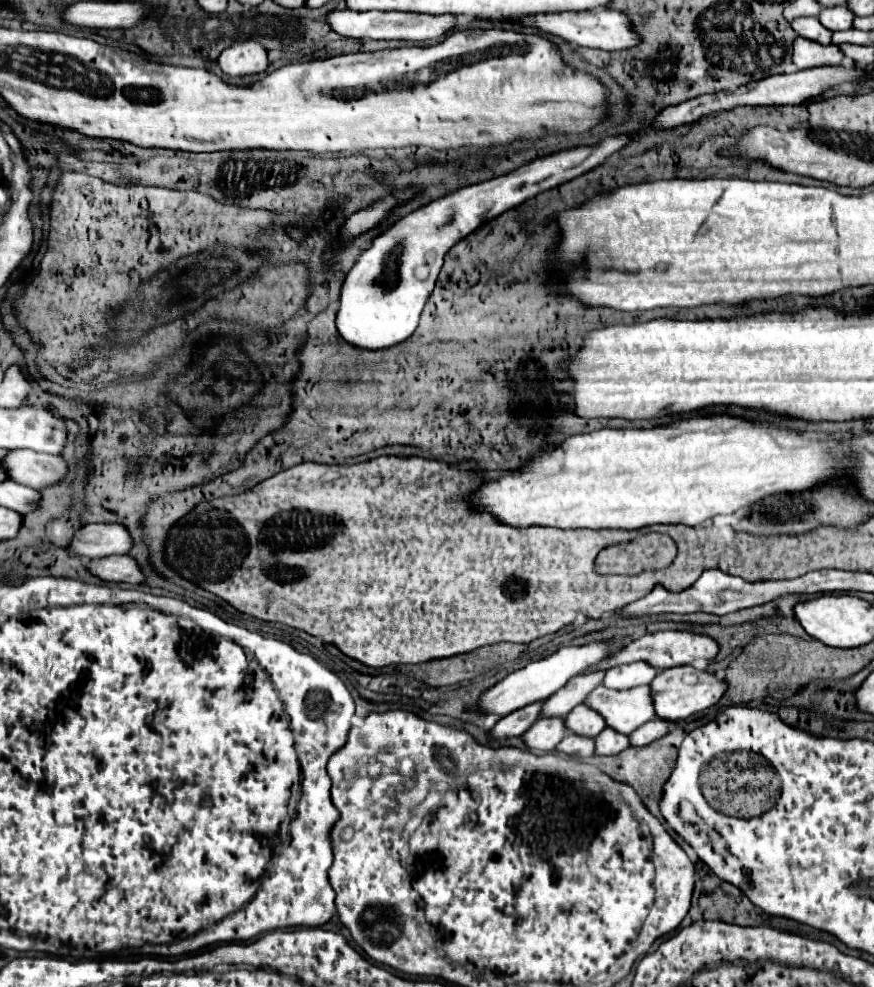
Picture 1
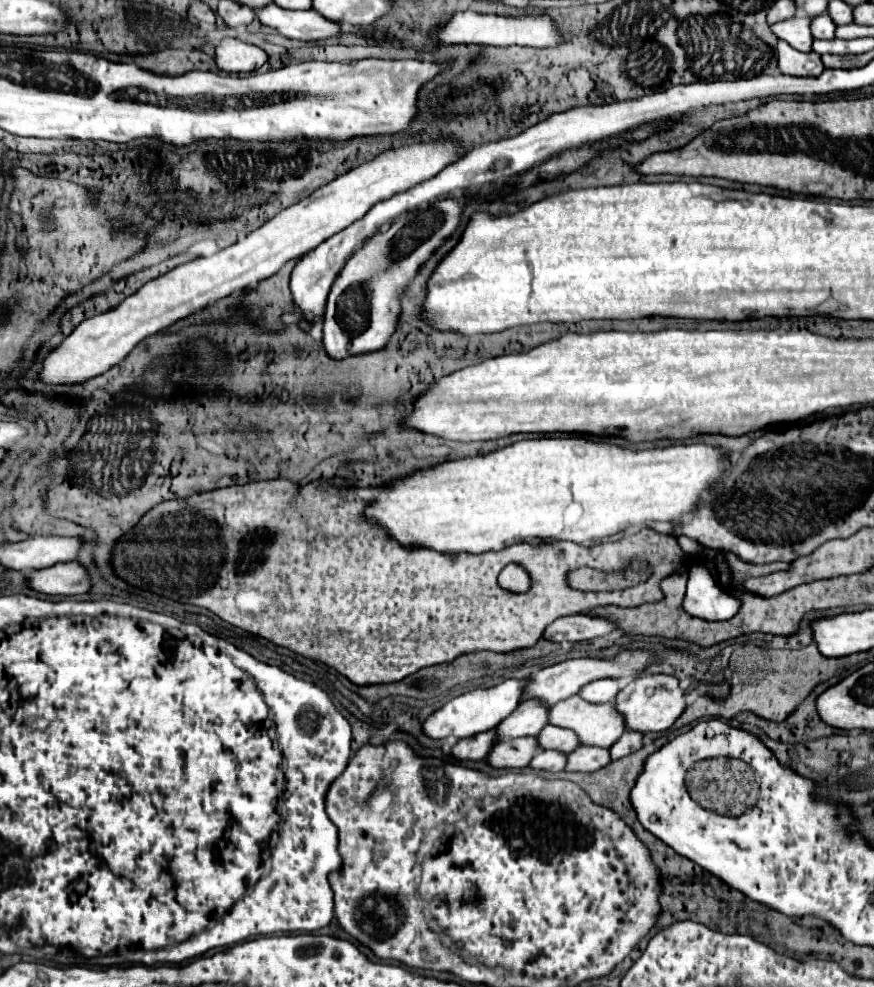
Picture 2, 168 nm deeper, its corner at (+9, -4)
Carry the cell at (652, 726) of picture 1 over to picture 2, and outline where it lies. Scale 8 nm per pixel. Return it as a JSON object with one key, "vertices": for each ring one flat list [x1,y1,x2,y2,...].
{"vertices":[[626,730,622,734,622,738,610,748,610,756,612,760,618,760,622,756,628,756,636,750,640,750,644,744,644,734,642,732,636,732,636,730]]}

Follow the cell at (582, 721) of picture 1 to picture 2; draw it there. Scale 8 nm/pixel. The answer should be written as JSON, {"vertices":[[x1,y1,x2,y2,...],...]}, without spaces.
{"vertices":[[546,726,538,734,538,744,544,750,560,750,570,754,572,750,578,748,578,736,574,734,574,730,564,730,560,726]]}

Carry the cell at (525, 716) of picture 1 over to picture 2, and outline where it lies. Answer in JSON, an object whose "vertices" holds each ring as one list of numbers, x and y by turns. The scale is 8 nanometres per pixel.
{"vertices":[[494,730,490,732,482,732,482,734,476,734,476,736,470,736,470,738,464,738,464,740,458,740,450,754,458,760,482,760,490,754,494,746]]}

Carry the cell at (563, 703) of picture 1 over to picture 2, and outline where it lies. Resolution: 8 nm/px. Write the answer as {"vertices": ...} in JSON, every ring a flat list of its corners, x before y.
{"vertices":[[530,698,530,702,522,702,512,714,510,718,502,720,496,726,496,740,506,740,506,738,520,738,520,736,538,736,538,730,542,730,542,726,546,726,546,714,550,712,550,706,542,706,542,702,534,702,534,698]]}

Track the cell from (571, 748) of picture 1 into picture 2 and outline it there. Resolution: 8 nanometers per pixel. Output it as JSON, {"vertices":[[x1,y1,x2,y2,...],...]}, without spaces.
{"vertices":[[538,750,536,756,532,758,530,766,534,770,550,770,550,772,560,772,566,768,566,754,558,754,558,750]]}

